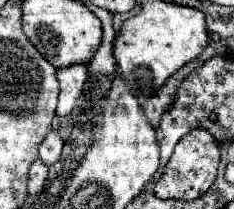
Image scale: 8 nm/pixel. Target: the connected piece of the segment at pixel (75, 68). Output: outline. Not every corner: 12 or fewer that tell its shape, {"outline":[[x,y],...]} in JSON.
{"outline":[[87,65],[59,69],[57,117],[71,117],[83,95]]}

